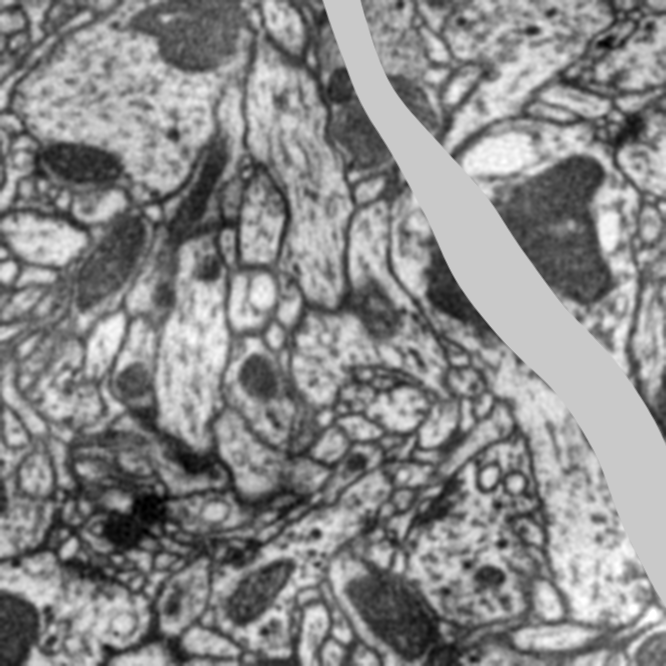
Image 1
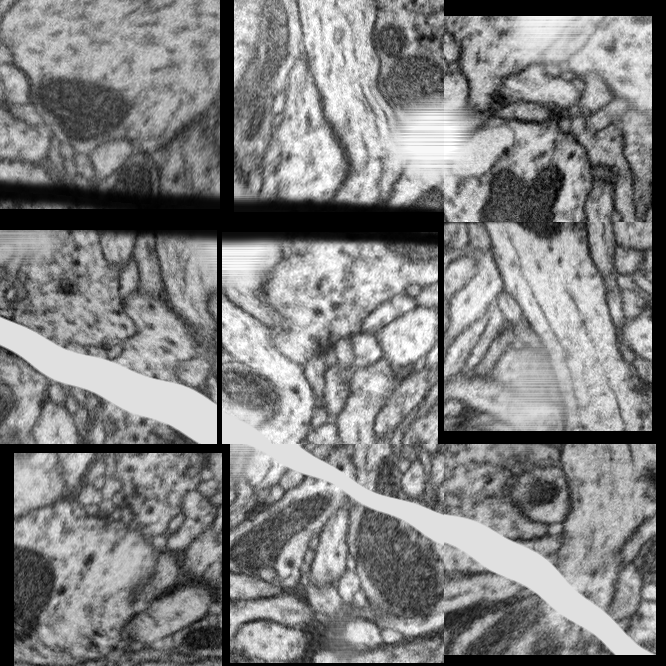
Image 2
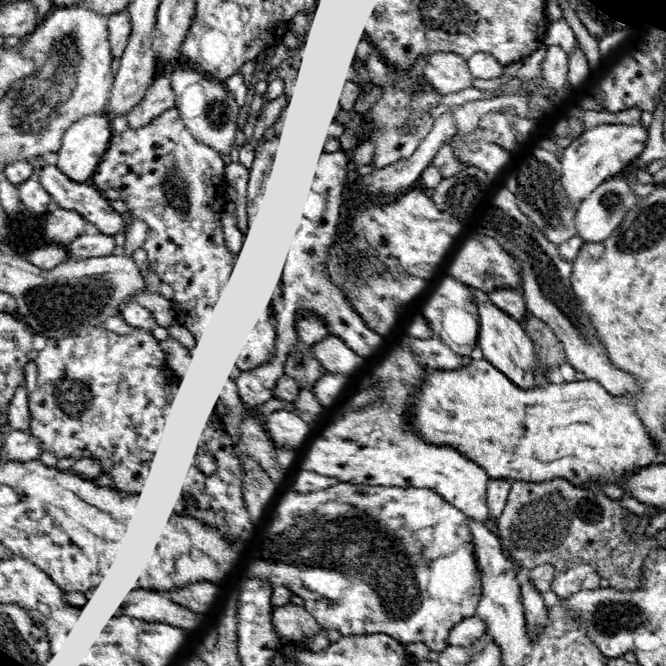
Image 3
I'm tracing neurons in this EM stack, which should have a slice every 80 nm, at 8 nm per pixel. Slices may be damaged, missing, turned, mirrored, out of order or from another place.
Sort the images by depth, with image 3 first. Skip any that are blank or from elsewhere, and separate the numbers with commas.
3, 1, 2

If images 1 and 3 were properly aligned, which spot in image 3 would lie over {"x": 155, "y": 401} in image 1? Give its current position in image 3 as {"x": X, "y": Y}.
{"x": 439, "y": 209}

